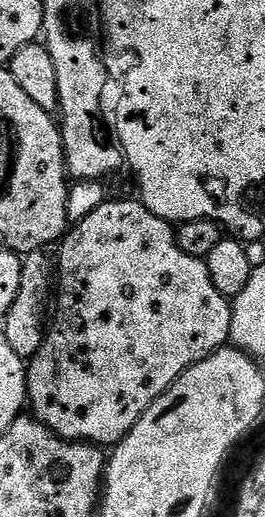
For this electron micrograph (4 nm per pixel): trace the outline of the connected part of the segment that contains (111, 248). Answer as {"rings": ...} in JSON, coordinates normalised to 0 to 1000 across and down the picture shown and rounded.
{"rings":[[[528,387],[396,389],[370,404],[343,406],[287,435],[291,429],[249,449],[223,474],[230,497],[223,489],[208,505],[215,615],[204,621],[196,615],[170,648],[170,662],[106,700],[106,781],[117,785],[121,805],[170,820],[215,845],[245,853],[302,853],[370,865],[423,865],[483,841],[494,826],[509,826],[509,818],[540,803],[540,795],[555,795],[555,787],[570,787],[585,772],[611,768],[725,706],[781,694],[815,675],[838,673],[868,658],[879,592],[868,576],[811,563],[811,547],[796,547],[796,524],[781,524],[770,503],[736,493],[706,493],[706,485],[675,478],[664,441],[642,429],[600,424],[600,416],[585,416],[532,395]]]}

